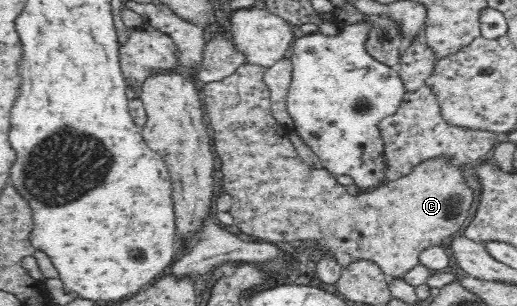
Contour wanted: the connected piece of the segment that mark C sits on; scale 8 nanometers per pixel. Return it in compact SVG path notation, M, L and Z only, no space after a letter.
M242 64L232 75L228 75L228 77L220 81L199 86L204 110L208 114L208 119L210 119L210 127L214 129L213 151L215 151L216 156L220 157L221 161L219 172L223 174L222 191L232 196L232 207L229 209L229 213L233 217L233 225L236 225L242 233L254 235L254 237L260 237L260 239L266 239L266 241L276 241L276 243L278 243L278 241L308 241L308 243L314 241L314 243L318 243L318 249L321 251L322 256L329 255L329 257L333 257L344 269L350 264L356 263L356 261L369 261L380 267L381 271L389 279L402 278L409 270L419 265L419 256L426 249L433 246L444 245L448 239L459 235L460 229L464 227L464 221L468 219L468 209L472 207L472 201L474 201L474 193L468 188L468 185L466 185L462 166L450 166L448 160L446 160L444 156L440 156L439 158L422 162L408 175L400 179L389 180L375 189L364 191L359 195L352 195L346 190L345 185L338 183L333 173L330 173L330 171L324 168L310 168L308 164L298 156L296 148L294 148L288 137L288 127L282 127L282 124L278 123L271 114L270 90L263 80L266 70L267 69L262 66Z

